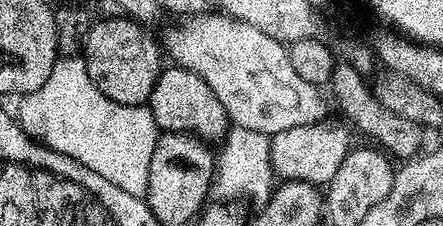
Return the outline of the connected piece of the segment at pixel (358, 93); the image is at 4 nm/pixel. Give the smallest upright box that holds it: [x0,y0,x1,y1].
[329,62,425,162]

